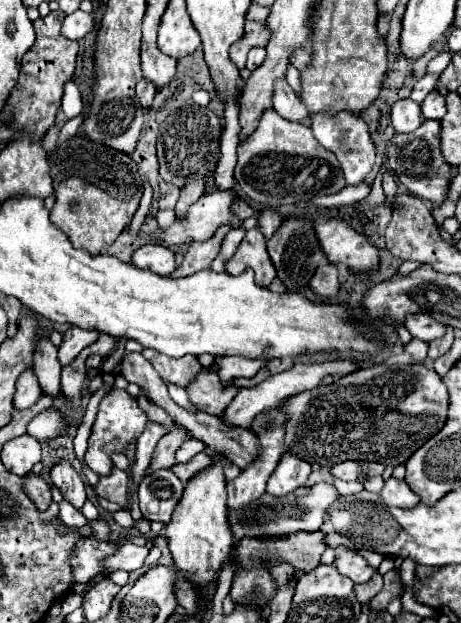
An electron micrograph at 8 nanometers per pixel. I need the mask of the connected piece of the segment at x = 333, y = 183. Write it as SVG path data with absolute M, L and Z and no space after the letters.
M267 108L261 114L257 130L239 144L237 156L235 180L241 192L249 200L263 206L291 206L297 202L307 202L313 196L335 194L347 186L339 160L333 156L333 152L317 144L311 128L277 116L273 108Z

